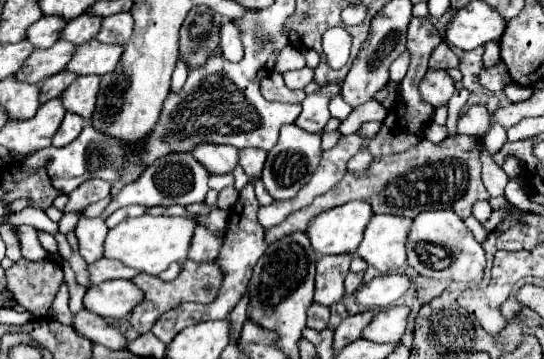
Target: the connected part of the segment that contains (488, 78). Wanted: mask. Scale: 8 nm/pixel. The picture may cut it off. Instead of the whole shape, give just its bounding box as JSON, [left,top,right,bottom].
[478,62,512,92]

